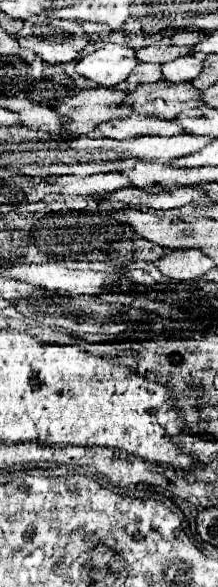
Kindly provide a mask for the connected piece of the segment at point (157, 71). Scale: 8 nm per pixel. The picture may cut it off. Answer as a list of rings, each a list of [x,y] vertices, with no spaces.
[[[140,63],[137,66],[141,66],[138,71],[138,67],[134,72],[128,76],[125,80],[126,89],[132,91],[136,86],[143,83],[155,83],[157,80],[161,80],[161,64],[152,63]]]

